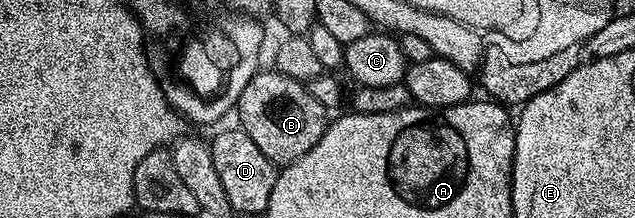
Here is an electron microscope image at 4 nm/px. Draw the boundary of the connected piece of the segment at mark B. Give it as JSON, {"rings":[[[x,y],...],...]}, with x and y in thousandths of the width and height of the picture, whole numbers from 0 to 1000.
{"rings":[[[436,330],[424,335],[400,339],[397,367],[391,367],[384,422],[378,422],[372,491],[373,573],[386,615],[397,624],[403,679],[409,679],[409,697],[416,697],[416,716],[422,716],[422,734],[431,748],[433,766],[443,771],[472,734],[472,716],[479,716],[479,697],[485,697],[504,642],[504,624],[510,624],[517,573],[517,509],[507,491],[504,459],[491,445],[491,422],[485,422],[477,381]]]}

